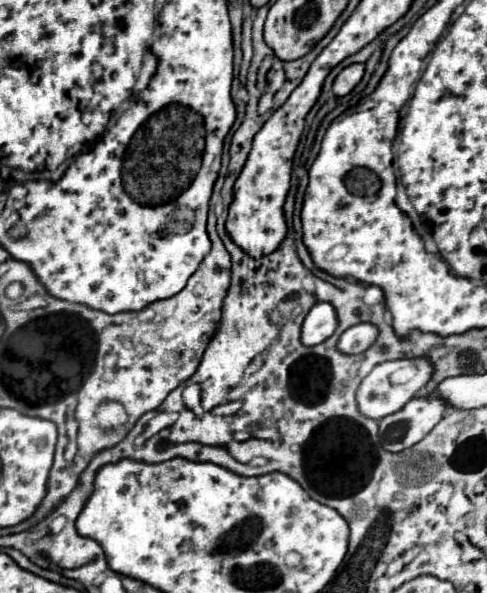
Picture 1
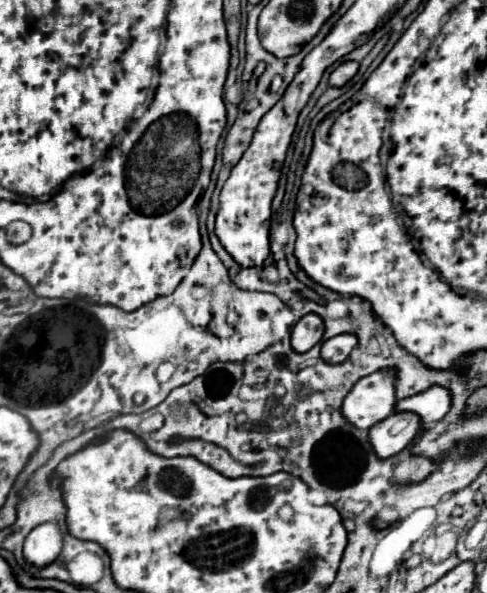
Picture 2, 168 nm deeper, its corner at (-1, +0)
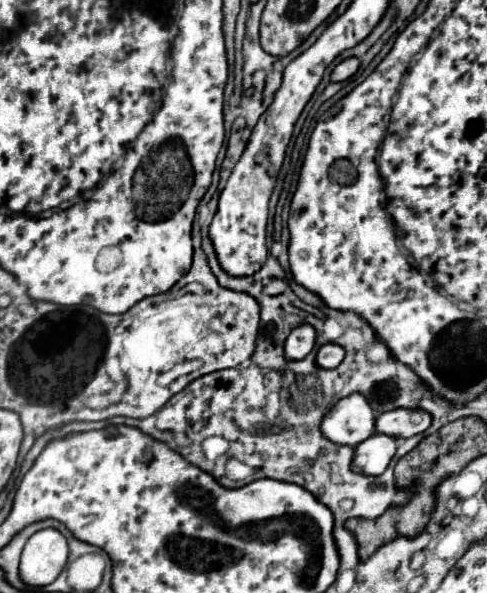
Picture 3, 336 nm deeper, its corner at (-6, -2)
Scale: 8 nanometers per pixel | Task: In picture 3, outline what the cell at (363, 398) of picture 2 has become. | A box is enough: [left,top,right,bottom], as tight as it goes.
[322,394,374,446]

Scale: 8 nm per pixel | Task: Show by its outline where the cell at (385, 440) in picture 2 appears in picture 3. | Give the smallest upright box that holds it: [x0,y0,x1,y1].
[352,434,396,476]

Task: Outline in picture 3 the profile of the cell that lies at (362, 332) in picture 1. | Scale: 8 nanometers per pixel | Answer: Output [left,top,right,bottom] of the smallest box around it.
[316,344,344,368]

